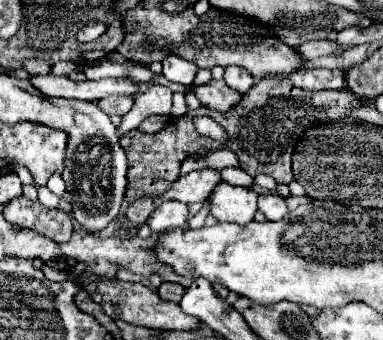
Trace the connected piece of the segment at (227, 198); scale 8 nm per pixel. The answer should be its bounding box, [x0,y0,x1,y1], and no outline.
[210,182,256,224]

